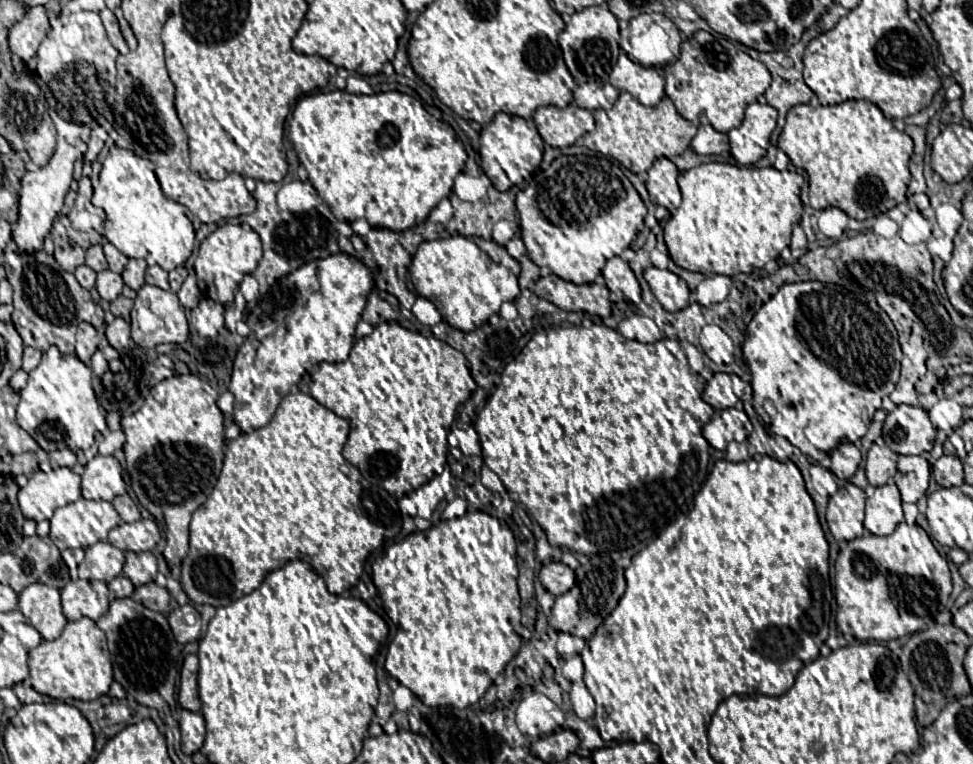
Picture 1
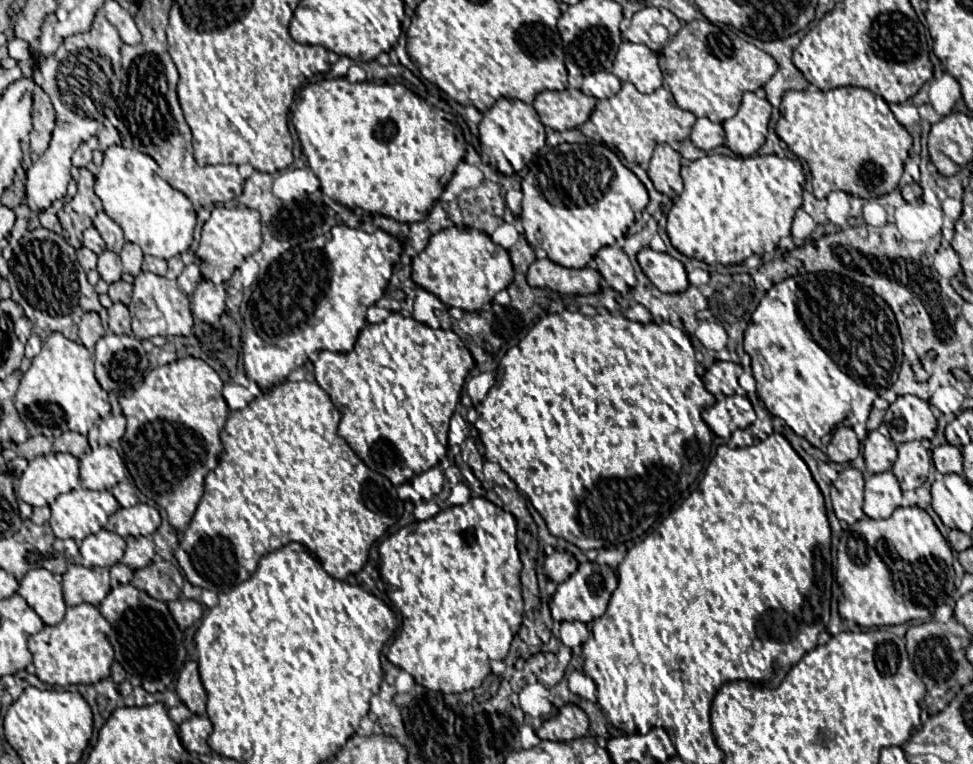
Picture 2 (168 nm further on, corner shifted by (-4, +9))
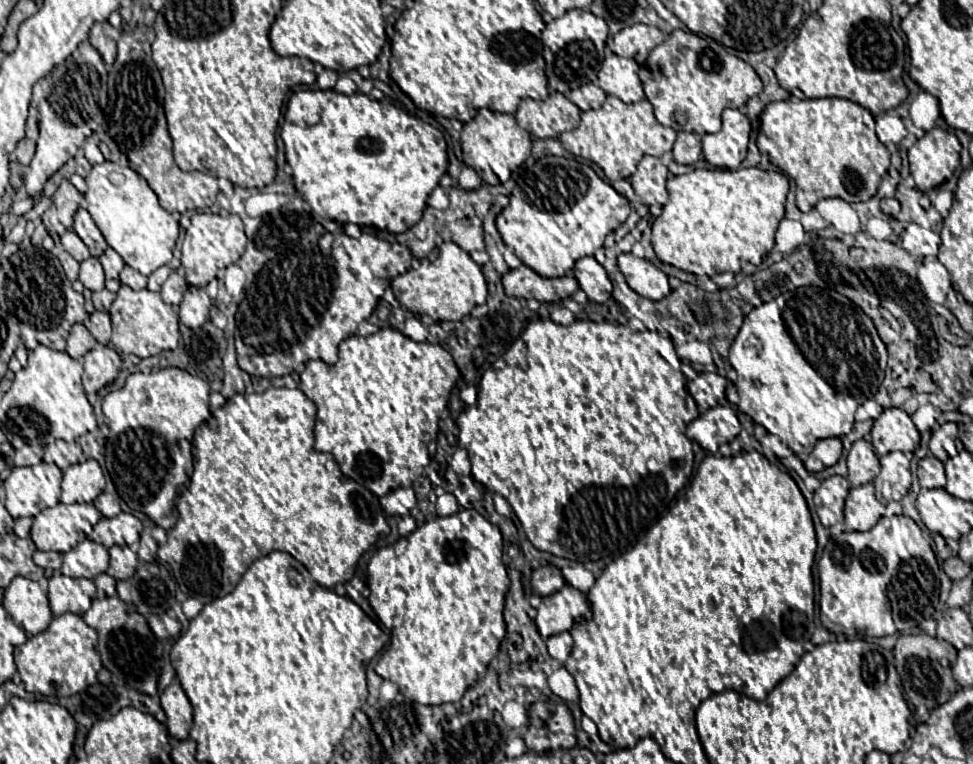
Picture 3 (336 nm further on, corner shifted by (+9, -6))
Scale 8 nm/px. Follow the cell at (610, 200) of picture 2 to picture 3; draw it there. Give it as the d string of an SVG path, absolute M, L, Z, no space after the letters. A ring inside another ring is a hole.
M538 159L538 163L534 163L532 173L536 177L532 185L534 191L526 193L524 189L515 186L509 196L509 205L502 209L496 223L504 243L514 249L516 257L524 265L548 279L564 277L574 269L574 263L580 257L594 255L596 249L604 245L606 235L616 231L628 219L630 203L610 183L600 179L590 165L578 163L576 159Z

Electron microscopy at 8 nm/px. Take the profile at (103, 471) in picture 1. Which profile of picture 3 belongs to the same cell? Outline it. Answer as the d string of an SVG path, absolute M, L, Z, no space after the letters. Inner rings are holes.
M96 459L70 465L62 479L62 503L92 503L106 487L102 467Z

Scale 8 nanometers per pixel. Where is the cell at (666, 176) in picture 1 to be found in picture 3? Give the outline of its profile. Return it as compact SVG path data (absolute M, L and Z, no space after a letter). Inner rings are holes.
M646 155L638 163L638 171L632 175L632 187L638 197L650 195L656 203L664 205L668 201L666 177L668 177L668 169L662 165L662 161Z

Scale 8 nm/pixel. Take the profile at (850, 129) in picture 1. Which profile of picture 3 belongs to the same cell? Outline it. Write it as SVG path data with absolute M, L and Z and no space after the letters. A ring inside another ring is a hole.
M791 97L785 101L768 103L762 113L762 129L756 143L760 151L768 153L772 165L780 167L796 181L796 205L802 212L810 211L820 199L828 197L838 197L848 203L872 199L890 167L890 151L876 137L872 115L858 103L838 97L804 100Z

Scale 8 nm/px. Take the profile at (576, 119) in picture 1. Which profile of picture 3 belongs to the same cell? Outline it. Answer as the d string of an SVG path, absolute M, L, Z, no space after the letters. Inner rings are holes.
M554 93L546 101L524 99L518 105L516 121L534 137L558 139L564 131L580 125L580 109L564 95Z

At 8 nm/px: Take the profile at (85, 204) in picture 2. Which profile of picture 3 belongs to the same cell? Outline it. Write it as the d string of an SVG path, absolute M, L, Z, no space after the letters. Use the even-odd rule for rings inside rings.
M64 179L58 191L54 193L54 209L58 211L58 219L66 229L74 225L74 213L78 211L80 203L82 203L82 193L68 179Z

